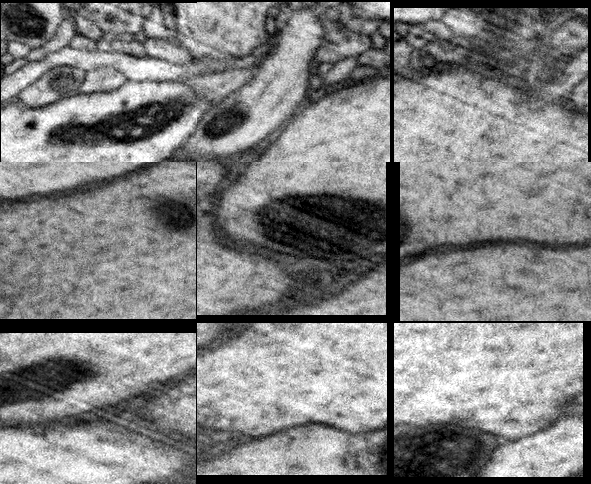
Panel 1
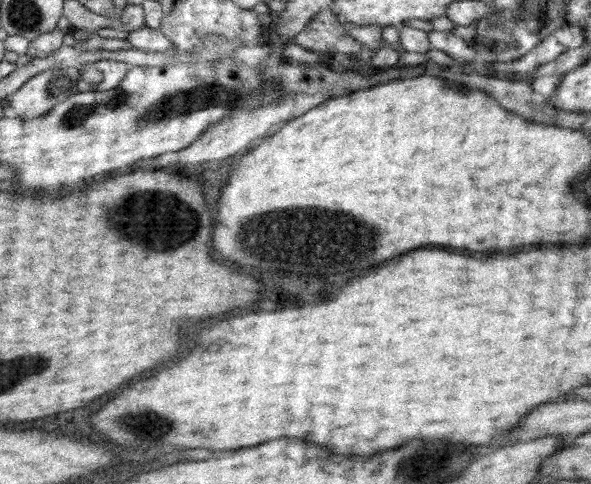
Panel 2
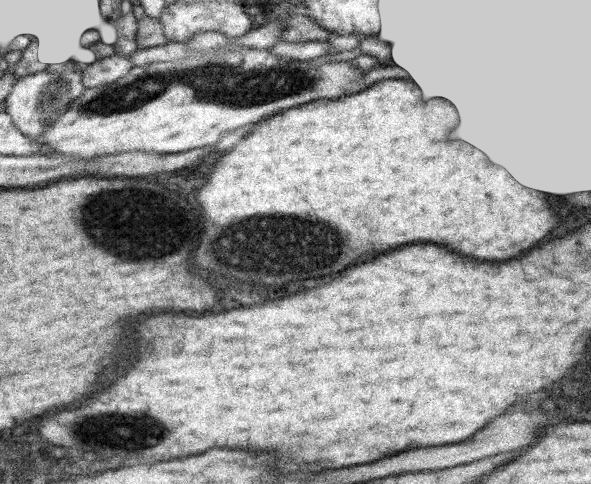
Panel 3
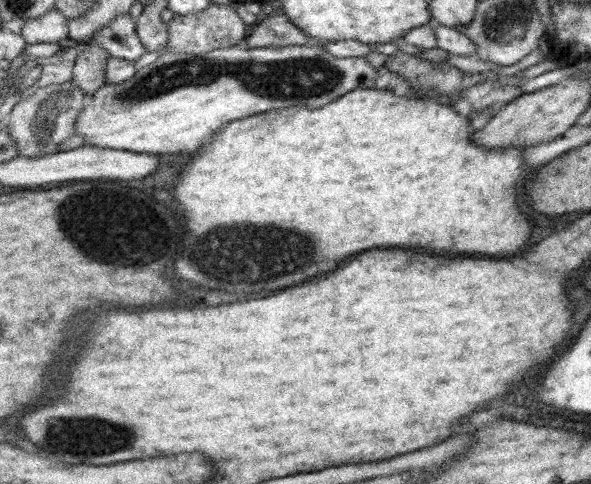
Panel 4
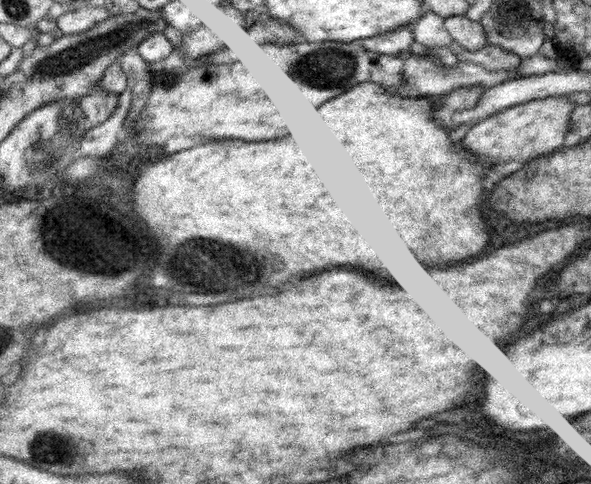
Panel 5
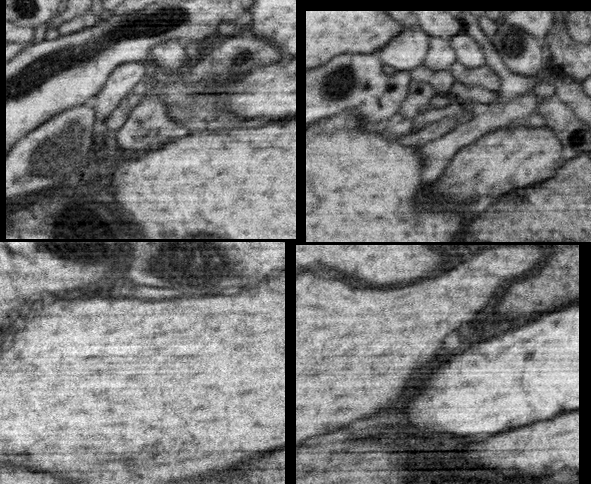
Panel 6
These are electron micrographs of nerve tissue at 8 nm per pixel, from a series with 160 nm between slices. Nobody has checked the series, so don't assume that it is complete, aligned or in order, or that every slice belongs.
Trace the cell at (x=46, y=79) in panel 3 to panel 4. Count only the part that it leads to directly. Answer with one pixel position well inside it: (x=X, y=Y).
(x=41, y=124)

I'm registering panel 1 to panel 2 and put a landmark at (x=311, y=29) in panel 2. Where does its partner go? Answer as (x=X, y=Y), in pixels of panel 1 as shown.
(x=307, y=31)

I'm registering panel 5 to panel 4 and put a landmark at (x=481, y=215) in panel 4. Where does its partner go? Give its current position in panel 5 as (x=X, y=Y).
(x=486, y=210)

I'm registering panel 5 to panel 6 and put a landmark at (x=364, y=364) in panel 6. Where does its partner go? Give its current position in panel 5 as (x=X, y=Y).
(x=366, y=373)

